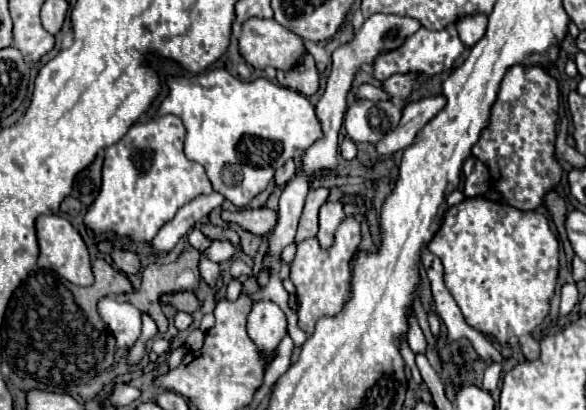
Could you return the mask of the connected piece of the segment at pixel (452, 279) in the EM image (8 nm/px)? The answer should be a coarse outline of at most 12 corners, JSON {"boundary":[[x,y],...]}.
{"boundary":[[465,198],[429,250],[465,322],[537,360],[559,240]]}

